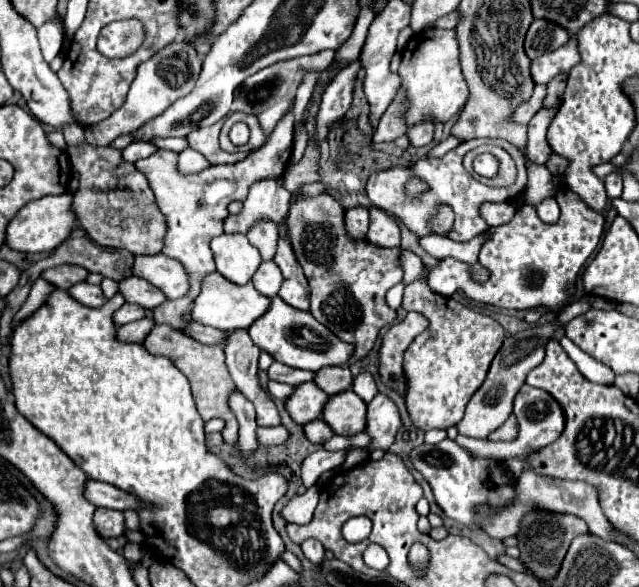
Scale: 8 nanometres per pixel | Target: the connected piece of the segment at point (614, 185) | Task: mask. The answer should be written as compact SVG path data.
M617 173L607 175L605 177L605 189L607 189L607 195L611 199L621 197L621 191L623 191L623 179L621 179L621 175L617 175Z

